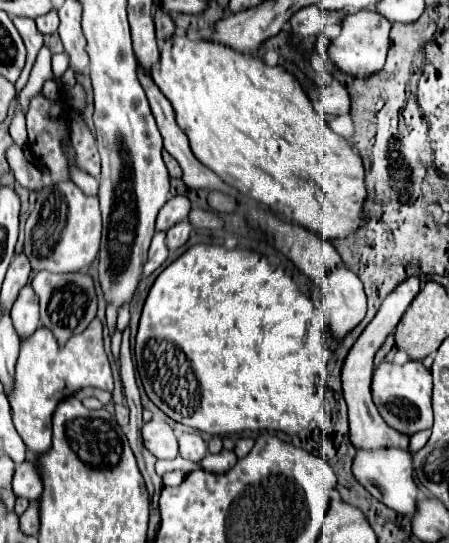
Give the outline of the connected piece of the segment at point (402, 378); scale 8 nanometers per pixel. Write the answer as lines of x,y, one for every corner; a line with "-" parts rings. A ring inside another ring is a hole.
408,361
404,365
380,363
372,377
372,397
382,419
404,435
414,435
424,429
432,429
432,373
420,361

